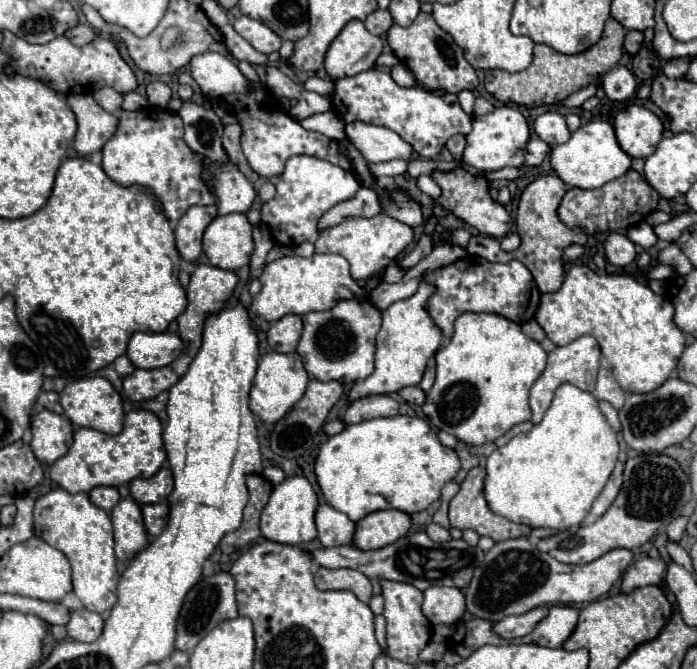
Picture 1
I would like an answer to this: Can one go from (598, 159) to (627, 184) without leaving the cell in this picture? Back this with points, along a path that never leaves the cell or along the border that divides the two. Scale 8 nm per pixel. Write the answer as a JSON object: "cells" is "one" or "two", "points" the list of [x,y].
{"cells":"two","points":[[567,188],[597,189],[602,187],[604,183],[608,183],[608,181],[622,177],[631,169]]}

